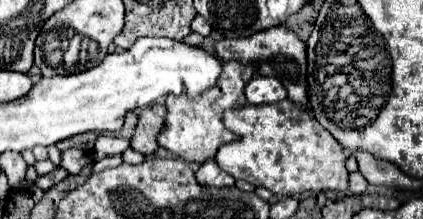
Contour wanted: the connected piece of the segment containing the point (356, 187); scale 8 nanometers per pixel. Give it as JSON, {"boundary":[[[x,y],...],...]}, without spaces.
{"boundary":[[[353,172],[353,174],[349,176],[349,190],[351,190],[353,194],[363,194],[363,192],[367,190],[367,186],[369,186],[369,182],[367,182],[359,172]]]}

